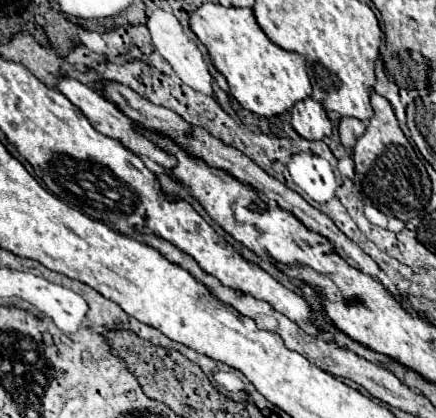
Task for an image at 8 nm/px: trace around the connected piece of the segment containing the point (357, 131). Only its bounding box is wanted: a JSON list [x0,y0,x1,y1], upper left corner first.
[339,117,365,147]

